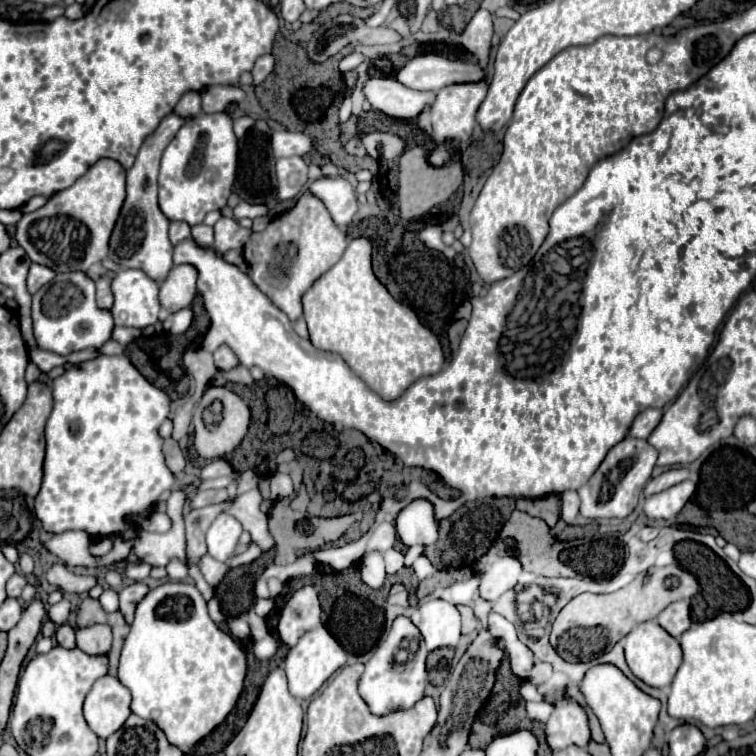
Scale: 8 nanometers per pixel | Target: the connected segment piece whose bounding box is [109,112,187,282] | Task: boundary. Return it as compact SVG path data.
M171 112L161 120L157 130L145 138L139 154L135 156L133 166L127 172L127 198L121 208L121 214L115 222L111 240L109 240L109 258L123 266L123 268L139 268L155 282L161 282L167 278L169 270L173 268L173 244L169 242L167 228L169 220L159 208L157 202L157 172L159 172L159 160L165 150L165 146L175 138L177 130L187 122L187 118L177 116Z

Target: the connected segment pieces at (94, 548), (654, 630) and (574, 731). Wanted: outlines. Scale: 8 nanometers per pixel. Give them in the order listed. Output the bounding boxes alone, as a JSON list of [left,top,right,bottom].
[[89,538,113,556],[625,620,681,688],[545,702,591,750]]

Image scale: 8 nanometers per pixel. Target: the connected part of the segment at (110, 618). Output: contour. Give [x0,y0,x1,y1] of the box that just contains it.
[77,598,125,622]

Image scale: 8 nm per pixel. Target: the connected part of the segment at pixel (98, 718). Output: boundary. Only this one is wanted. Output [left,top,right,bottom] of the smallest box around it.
[83,674,131,738]

